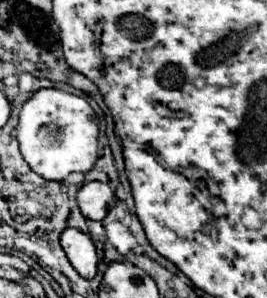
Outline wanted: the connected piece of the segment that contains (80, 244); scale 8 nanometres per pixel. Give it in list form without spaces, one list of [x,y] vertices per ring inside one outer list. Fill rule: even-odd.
[[[66,228],[60,236],[60,244],[62,244],[70,264],[82,278],[90,280],[96,276],[96,272],[98,272],[96,246],[86,232],[80,232],[76,228]]]

